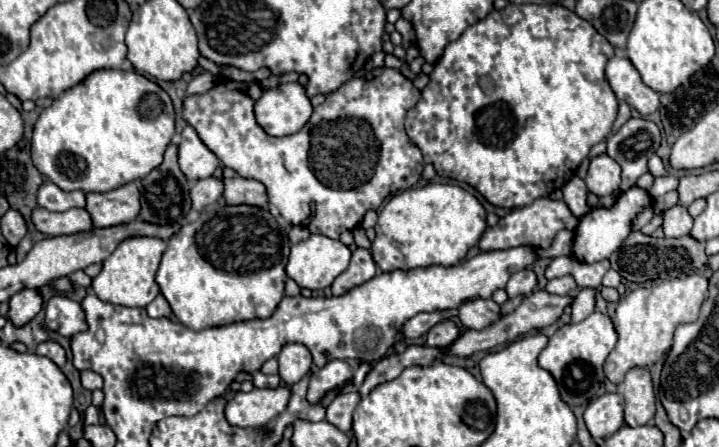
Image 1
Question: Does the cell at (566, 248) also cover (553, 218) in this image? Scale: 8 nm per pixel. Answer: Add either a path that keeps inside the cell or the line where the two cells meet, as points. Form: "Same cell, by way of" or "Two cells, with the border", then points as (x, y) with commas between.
Two cells, with the border (541, 250), (549, 249), (550, 245), (552, 245), (552, 243), (555, 241), (557, 234), (562, 229), (569, 229), (570, 231), (573, 231)

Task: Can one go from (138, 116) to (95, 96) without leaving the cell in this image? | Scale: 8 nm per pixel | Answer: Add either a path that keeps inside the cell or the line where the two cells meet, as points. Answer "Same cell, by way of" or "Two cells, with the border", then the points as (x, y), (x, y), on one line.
Same cell, by way of (101, 106)

